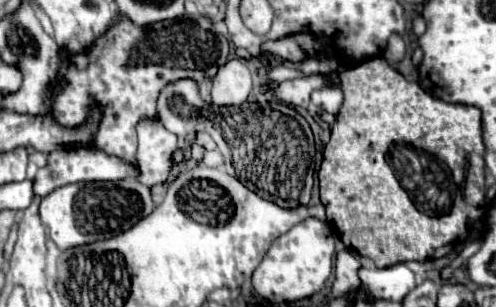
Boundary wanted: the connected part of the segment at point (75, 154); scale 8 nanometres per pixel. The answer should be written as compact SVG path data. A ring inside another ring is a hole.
M87 146L87 148L73 148L73 150L55 150L47 156L47 166L39 168L33 180L33 194L35 196L47 196L59 186L73 184L73 182L91 182L91 180L121 180L127 176L137 176L137 168L121 162L115 156L107 156L99 148Z

